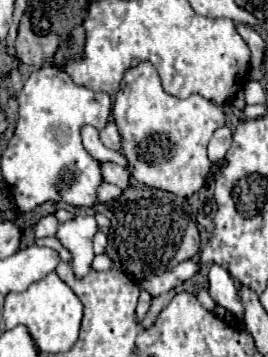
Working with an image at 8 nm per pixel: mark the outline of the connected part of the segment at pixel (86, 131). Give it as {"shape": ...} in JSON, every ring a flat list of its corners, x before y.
{"shape":[[84,126,82,128,82,142,84,142,84,148,100,162,114,162,118,166,128,166,128,160,124,160,124,156,120,152,112,152,108,148,104,148,104,144,100,144,100,136,98,136,98,130,92,128,92,126]]}

